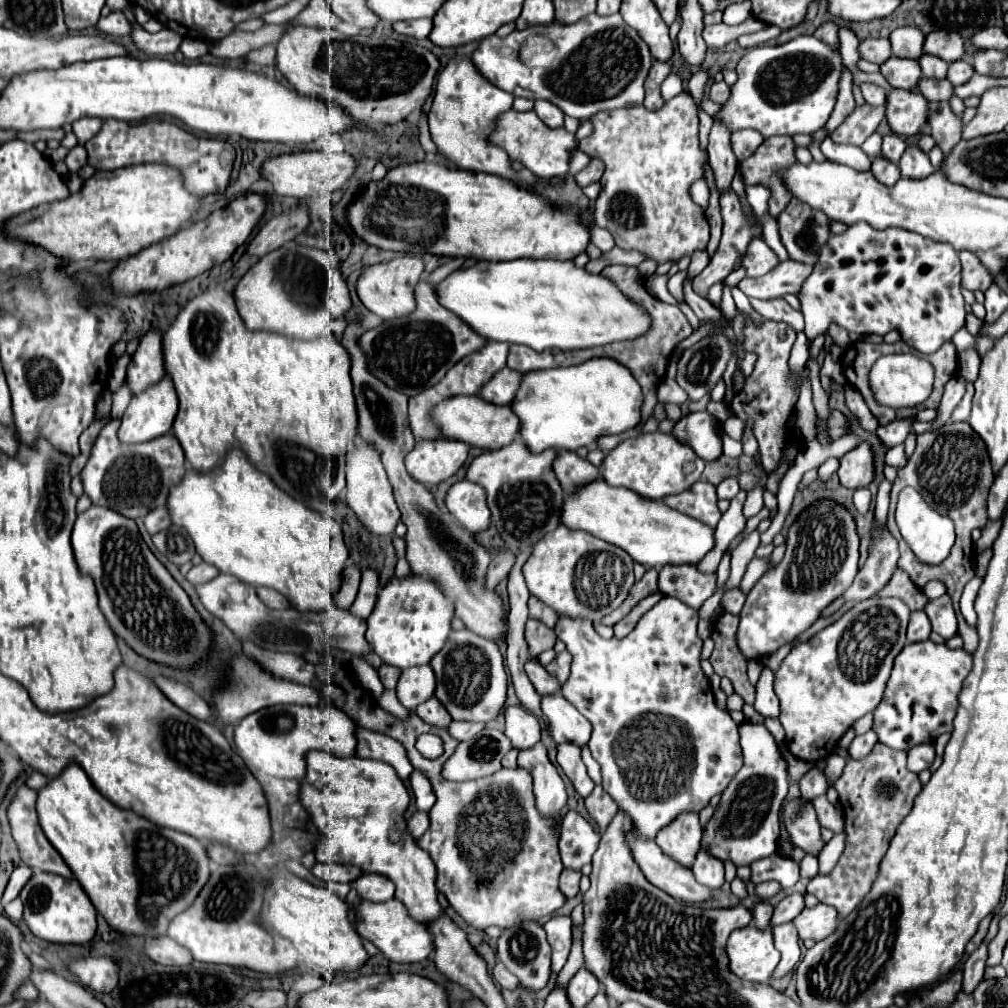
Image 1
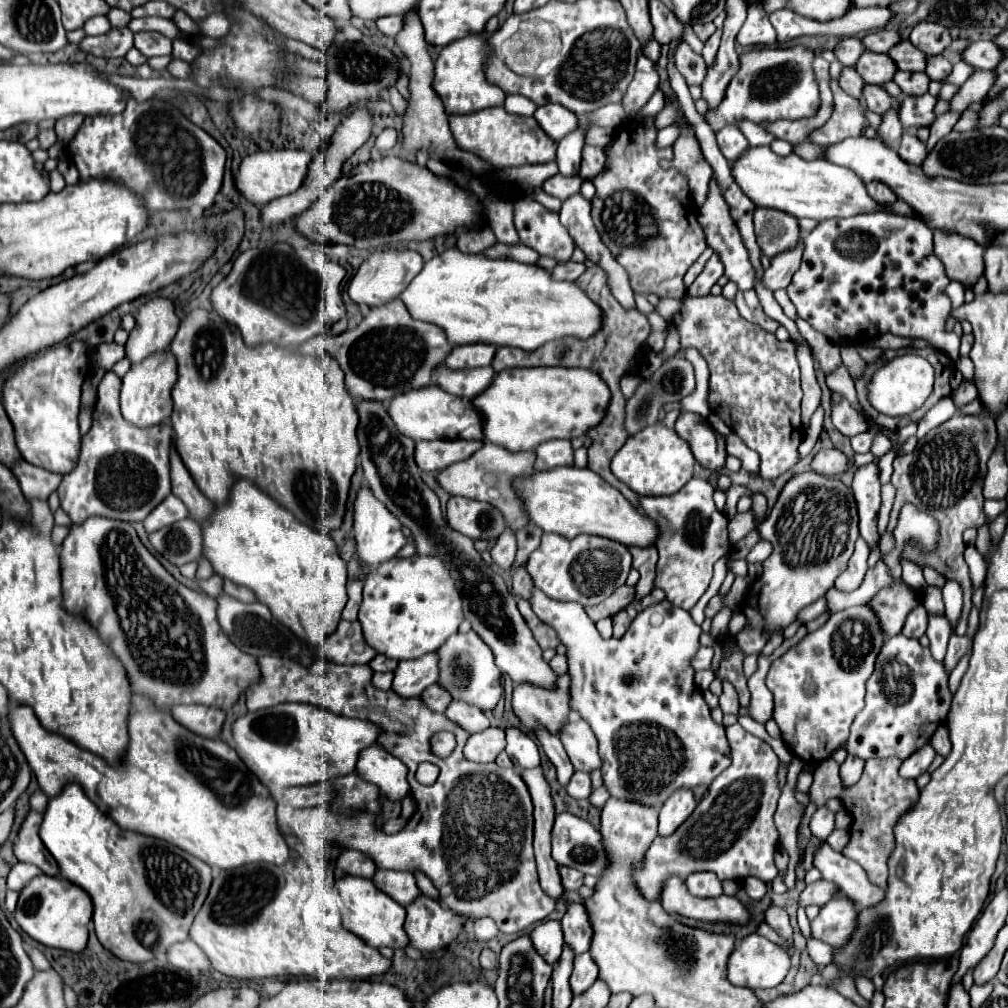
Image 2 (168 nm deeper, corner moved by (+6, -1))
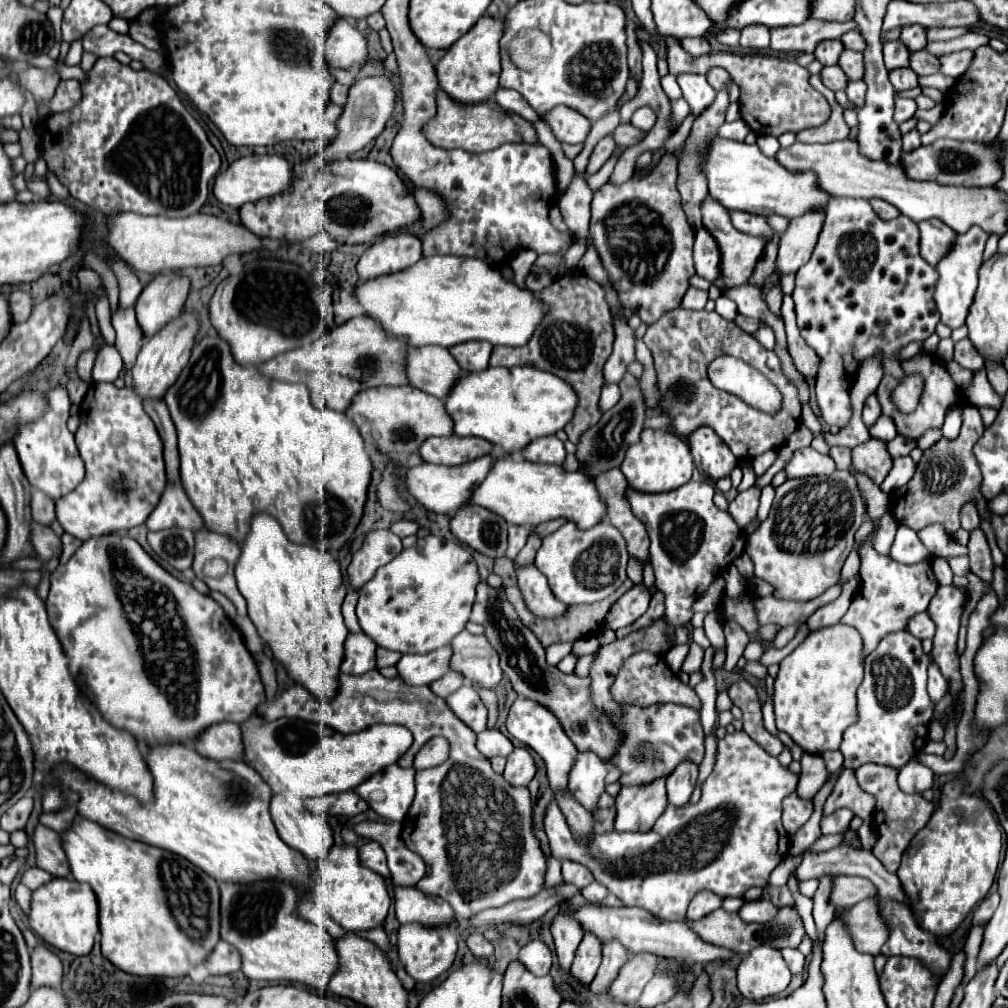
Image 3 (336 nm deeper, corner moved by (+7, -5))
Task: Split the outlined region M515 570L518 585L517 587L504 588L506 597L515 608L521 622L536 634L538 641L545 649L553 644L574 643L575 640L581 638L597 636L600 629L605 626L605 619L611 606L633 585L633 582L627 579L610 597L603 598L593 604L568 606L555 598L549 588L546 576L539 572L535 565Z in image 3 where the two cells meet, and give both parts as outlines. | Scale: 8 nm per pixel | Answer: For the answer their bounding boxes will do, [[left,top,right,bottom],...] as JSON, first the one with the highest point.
[[515,565,568,619],[504,579,633,649]]

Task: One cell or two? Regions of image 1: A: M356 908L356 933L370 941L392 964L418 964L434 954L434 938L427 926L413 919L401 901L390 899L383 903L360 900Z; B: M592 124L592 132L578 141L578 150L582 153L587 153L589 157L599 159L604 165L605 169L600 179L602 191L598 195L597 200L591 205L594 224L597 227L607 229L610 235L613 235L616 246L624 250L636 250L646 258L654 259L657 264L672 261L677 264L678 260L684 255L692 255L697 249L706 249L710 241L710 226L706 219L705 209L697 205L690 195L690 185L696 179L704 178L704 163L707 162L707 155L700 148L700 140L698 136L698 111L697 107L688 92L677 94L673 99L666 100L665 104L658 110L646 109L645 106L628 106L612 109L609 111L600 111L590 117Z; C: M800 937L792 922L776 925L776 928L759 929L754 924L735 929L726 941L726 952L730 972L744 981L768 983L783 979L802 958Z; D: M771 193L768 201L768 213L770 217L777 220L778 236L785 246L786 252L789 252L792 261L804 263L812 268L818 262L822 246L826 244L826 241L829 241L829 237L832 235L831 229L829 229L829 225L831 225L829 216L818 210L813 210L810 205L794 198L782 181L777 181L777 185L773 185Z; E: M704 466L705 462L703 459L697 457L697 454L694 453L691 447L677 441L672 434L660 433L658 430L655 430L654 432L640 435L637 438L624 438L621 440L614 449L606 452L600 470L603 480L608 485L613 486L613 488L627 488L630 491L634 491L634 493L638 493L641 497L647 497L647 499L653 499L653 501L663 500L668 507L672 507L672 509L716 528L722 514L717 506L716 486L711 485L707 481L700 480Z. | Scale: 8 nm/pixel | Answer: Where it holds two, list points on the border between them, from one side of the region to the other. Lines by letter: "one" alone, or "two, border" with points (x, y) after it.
A: one
B: one
C: two, border (771, 929), (773, 943), (779, 954), (778, 963), (771, 974), (772, 979)
D: two, border (793, 197), (777, 216), (777, 219)
E: two, border (700, 480), (697, 480), (688, 489), (679, 493), (668, 494), (662, 499)

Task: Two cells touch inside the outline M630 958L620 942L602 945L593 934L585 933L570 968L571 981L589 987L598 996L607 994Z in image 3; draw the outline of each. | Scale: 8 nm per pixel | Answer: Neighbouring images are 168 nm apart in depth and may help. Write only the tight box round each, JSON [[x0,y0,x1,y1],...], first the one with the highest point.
[[570,934,603,987],[589,941,631,996]]

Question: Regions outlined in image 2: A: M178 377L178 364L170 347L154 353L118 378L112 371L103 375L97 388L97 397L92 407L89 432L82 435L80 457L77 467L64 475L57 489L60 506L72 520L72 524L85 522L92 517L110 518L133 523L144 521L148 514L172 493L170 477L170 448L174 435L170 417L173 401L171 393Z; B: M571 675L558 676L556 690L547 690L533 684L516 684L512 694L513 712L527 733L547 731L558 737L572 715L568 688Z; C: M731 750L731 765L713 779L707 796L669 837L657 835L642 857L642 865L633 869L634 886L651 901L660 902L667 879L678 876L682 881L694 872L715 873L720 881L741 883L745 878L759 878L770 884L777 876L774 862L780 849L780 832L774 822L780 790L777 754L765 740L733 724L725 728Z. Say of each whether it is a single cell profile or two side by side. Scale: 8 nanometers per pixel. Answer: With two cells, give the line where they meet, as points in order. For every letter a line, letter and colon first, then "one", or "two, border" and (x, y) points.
A: two, border (122, 379), (119, 409), (129, 422), (138, 426), (169, 422)
B: one
C: one

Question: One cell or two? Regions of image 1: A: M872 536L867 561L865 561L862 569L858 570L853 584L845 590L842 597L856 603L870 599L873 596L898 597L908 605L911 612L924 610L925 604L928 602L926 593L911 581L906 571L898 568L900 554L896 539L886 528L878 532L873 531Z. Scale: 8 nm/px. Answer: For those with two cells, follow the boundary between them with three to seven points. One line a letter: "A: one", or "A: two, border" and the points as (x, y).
A: two, border (897, 567), (893, 571), (892, 576), (876, 593), (877, 595)

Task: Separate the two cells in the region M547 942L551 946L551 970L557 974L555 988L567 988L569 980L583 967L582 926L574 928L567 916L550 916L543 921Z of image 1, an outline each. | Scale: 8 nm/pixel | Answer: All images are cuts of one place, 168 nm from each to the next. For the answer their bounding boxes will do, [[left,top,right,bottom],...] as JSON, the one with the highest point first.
[[543,916,572,974],[555,926,584,988]]

